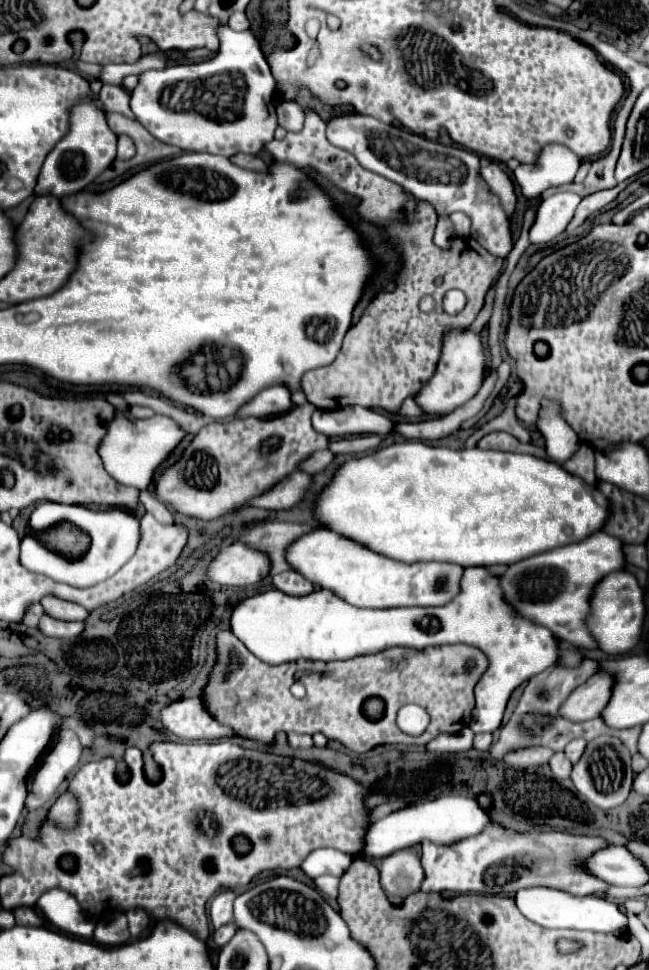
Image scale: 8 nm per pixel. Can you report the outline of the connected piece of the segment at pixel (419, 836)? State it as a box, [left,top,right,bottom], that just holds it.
[363,795,489,859]

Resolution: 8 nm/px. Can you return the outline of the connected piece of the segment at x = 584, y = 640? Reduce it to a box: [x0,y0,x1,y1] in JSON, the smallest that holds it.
[501,531,625,649]

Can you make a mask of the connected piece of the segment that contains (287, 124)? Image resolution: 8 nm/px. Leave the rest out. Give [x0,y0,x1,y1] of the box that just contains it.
[277,101,305,131]

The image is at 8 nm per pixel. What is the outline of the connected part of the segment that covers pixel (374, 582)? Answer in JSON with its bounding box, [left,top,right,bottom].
[287,529,463,607]

